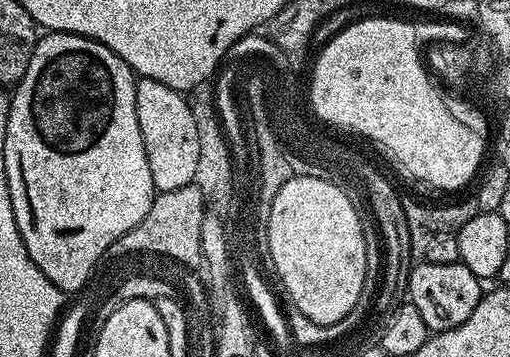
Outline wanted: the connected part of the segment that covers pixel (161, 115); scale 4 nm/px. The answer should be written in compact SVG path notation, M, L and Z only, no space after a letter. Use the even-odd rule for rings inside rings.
M139 77L135 82L137 91L137 123L141 123L141 143L145 143L145 159L149 159L149 175L153 175L153 183L159 193L177 191L177 187L192 184L196 172L197 157L200 144L197 139L196 120L193 117L188 98L180 90L165 87L165 83L157 83L157 79Z

